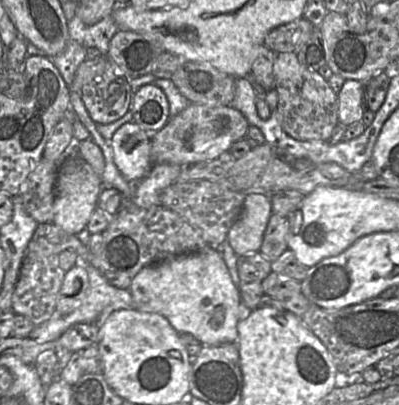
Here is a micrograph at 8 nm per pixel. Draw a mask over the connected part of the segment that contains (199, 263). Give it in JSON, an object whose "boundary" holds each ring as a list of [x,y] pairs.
{"boundary":[[[208,246],[199,252],[168,257],[142,268],[129,287],[134,308],[141,312],[158,313],[167,318],[178,333],[189,333],[202,345],[237,343],[240,291],[233,283],[224,258],[216,247]]]}

